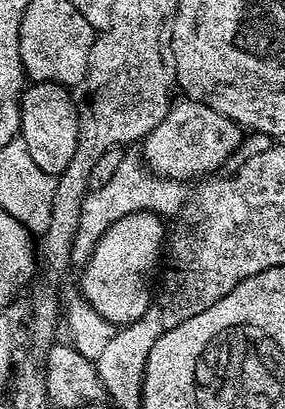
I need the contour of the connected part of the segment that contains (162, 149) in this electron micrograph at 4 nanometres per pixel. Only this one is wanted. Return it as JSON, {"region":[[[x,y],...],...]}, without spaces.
{"region":[[[188,97],[176,99],[172,108],[153,132],[147,134],[141,156],[148,169],[160,178],[177,179],[182,182],[202,179],[216,173],[237,150],[242,147],[245,134],[242,127],[214,112],[205,104]]]}

